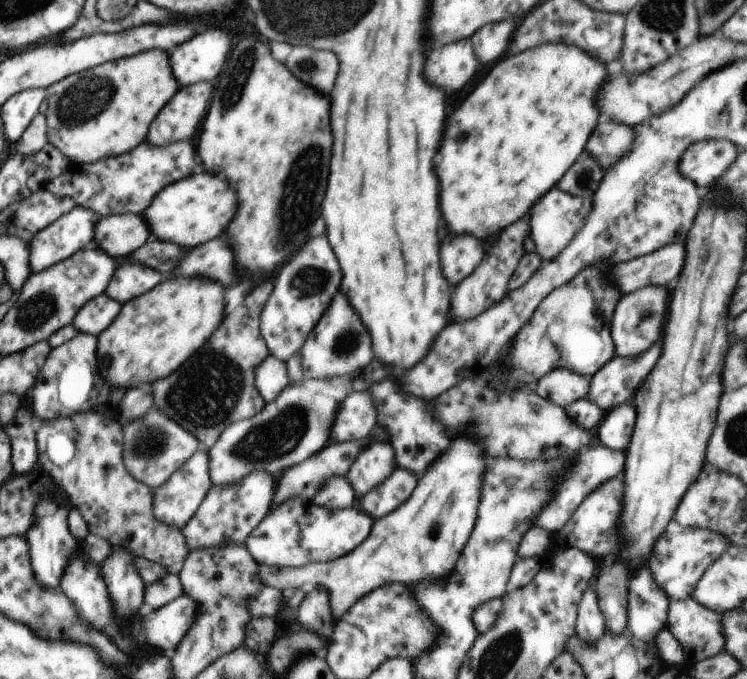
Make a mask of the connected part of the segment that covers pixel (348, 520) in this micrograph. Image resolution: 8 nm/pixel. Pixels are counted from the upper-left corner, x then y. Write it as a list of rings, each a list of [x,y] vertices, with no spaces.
[[[291,499],[278,508],[270,510],[245,540],[245,545],[260,565],[304,566],[310,562],[336,560],[340,556],[352,552],[358,544],[362,544],[366,540],[366,536],[370,534],[370,528],[372,528],[370,516],[358,506],[331,511],[326,507],[316,506],[312,501]]]

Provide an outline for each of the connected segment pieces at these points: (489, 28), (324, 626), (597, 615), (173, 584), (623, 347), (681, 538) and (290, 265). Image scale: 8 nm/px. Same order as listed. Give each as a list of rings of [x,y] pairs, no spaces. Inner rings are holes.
[[[496,22],[480,28],[470,40],[478,62],[486,66],[500,60],[506,54],[512,32],[514,32],[512,22]]]
[[[318,586],[308,592],[298,608],[298,622],[310,630],[320,630],[326,638],[332,636],[332,616],[328,606],[328,590]]]
[[[588,588],[582,595],[575,626],[576,634],[587,643],[595,643],[605,629],[605,618],[599,607],[597,594]]]
[[[166,573],[159,581],[145,585],[144,604],[149,610],[158,610],[184,594],[179,575]]]
[[[646,286],[622,295],[617,302],[612,319],[612,338],[616,344],[616,354],[620,356],[638,356],[646,352],[662,334],[662,324],[668,310],[668,290],[662,286]]]
[[[672,527],[662,533],[654,543],[647,565],[652,571],[658,586],[669,596],[670,602],[684,600],[692,596],[693,588],[703,577],[706,569],[731,545],[729,538],[722,533],[696,527]]]
[[[326,234],[312,238],[284,265],[272,294],[261,314],[261,334],[267,342],[269,354],[287,362],[297,352],[315,329],[320,318],[330,306],[340,288],[342,272],[338,260],[326,240]]]

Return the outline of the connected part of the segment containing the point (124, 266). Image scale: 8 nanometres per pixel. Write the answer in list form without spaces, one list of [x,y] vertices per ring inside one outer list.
[[[122,260],[114,271],[105,293],[121,305],[150,292],[164,277],[154,269]]]

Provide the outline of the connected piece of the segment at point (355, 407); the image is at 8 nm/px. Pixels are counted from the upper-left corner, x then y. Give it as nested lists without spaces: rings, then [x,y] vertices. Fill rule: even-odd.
[[[368,390],[349,394],[339,406],[330,442],[355,441],[368,436],[376,426],[376,416],[376,406]]]

